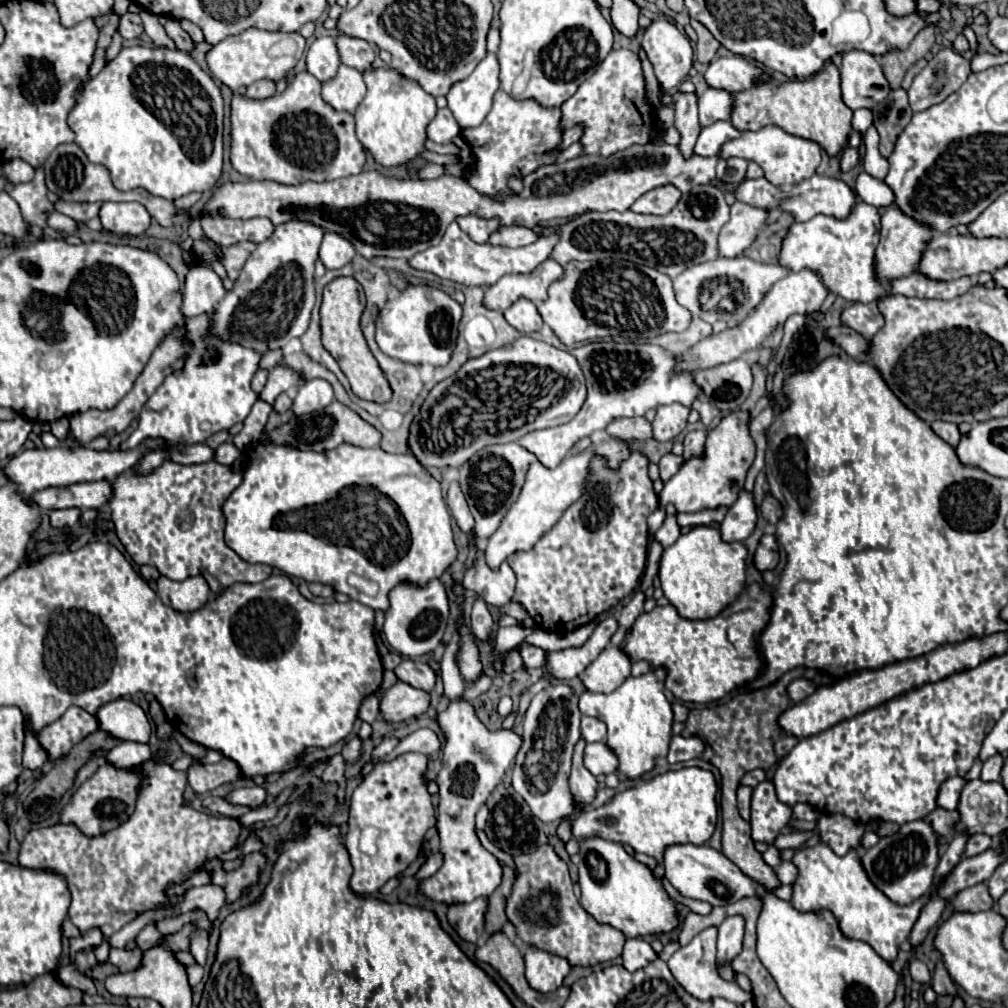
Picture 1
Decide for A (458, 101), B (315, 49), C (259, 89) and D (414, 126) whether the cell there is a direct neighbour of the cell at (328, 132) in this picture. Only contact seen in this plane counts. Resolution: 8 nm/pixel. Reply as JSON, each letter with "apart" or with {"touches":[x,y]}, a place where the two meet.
{"A":"apart","B":{"touches":[312,75]},"C":{"touches":[257,98]},"D":{"touches":[356,135]}}

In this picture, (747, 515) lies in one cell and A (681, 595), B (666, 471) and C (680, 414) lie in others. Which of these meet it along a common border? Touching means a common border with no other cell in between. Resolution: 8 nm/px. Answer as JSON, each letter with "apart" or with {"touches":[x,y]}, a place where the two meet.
{"A":{"touches":[728,541]},"B":"apart","C":"apart"}

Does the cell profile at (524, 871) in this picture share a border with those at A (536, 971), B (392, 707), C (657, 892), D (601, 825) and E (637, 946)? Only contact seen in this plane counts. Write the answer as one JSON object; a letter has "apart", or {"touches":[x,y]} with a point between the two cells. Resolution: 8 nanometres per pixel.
{"A":{"touches":[552,953]},"B":"apart","C":{"touches":[599,921]},"D":"apart","E":{"touches":[622,949]}}

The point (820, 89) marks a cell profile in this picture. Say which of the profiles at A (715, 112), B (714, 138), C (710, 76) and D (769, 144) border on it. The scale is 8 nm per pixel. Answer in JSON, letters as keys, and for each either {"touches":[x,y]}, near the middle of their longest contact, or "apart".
{"A":{"touches":[731,106]},"B":{"touches":[734,126]},"C":{"touches":[753,85]},"D":{"touches":[786,131]}}

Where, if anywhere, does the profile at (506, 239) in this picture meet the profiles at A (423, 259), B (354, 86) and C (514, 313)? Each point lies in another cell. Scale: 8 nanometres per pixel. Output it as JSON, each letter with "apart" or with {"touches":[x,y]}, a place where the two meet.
{"A":{"touches":[513,247]},"B":"apart","C":"apart"}

